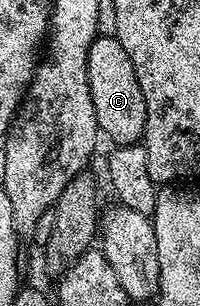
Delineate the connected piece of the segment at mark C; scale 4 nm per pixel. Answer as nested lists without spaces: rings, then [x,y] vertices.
[[[113,36],[95,37],[95,41],[87,51],[87,73],[89,74],[89,94],[93,94],[93,114],[97,114],[97,126],[104,137],[112,141],[112,145],[137,144],[142,141],[145,130],[145,94],[141,94],[141,82],[137,78],[137,70],[133,70],[133,62],[129,62],[129,54],[125,54],[125,46]]]

